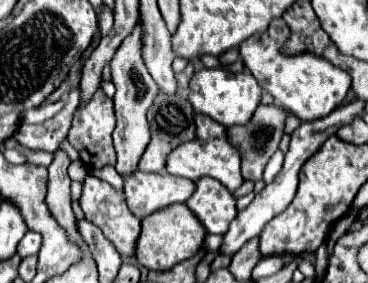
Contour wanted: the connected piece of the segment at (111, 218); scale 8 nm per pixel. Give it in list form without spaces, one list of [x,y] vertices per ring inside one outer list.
[[[88,175],[84,179],[84,191],[82,191],[82,197],[80,197],[80,207],[86,213],[86,219],[92,221],[96,227],[102,229],[102,233],[106,235],[106,239],[112,241],[112,245],[116,247],[116,251],[122,257],[134,257],[136,239],[140,235],[140,219],[134,217],[128,211],[128,205],[126,205],[126,199],[124,199],[122,191],[114,189],[106,181],[100,181],[100,179]]]

